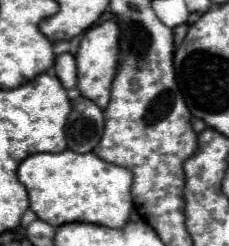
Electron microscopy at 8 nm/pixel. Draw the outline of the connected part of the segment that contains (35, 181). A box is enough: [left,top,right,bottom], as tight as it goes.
[18,153,132,227]

